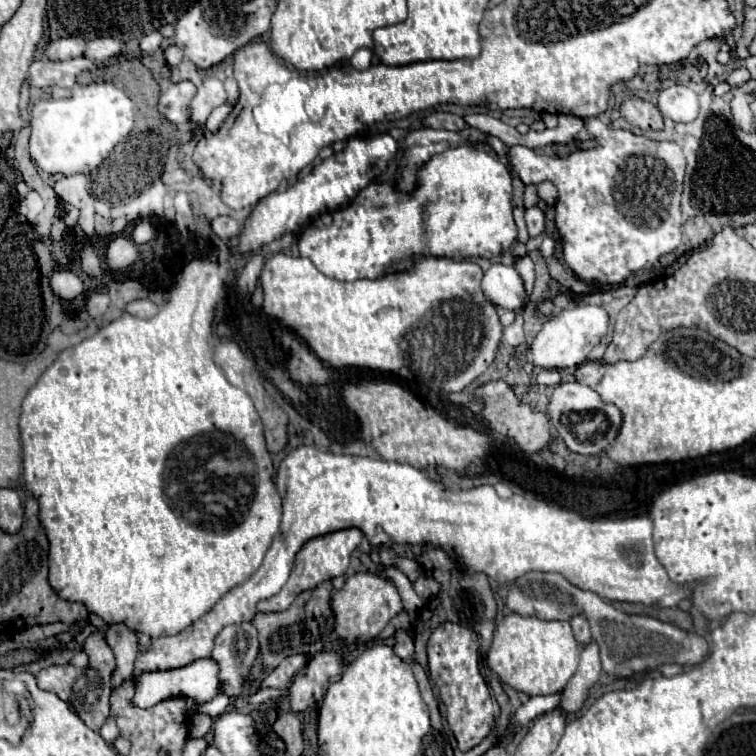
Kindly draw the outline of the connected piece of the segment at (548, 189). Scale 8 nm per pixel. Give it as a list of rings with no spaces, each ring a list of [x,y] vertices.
[[[545,181],[545,183],[539,183],[539,197],[547,203],[547,205],[553,205],[555,199],[557,199],[557,189],[553,183]]]

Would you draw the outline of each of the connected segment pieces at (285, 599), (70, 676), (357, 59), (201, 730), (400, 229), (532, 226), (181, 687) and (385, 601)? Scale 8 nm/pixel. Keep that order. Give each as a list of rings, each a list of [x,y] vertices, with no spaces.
[[[351,527],[351,529],[339,529],[339,531],[333,531],[333,533],[327,533],[327,535],[319,535],[319,537],[313,537],[309,539],[301,551],[297,553],[295,557],[295,565],[293,565],[293,571],[291,571],[291,577],[289,581],[285,583],[285,587],[269,597],[269,599],[263,599],[257,603],[257,609],[263,611],[263,613],[271,613],[271,611],[285,611],[293,599],[303,593],[303,591],[309,591],[313,587],[317,587],[319,583],[323,583],[325,579],[333,579],[333,577],[339,577],[347,571],[349,567],[349,557],[351,553],[359,547],[359,543],[363,541],[363,531],[357,529],[357,527]]]
[[[101,637],[101,663],[91,663],[87,669],[77,669],[73,665],[53,665],[37,673],[37,683],[41,689],[59,695],[59,699],[71,705],[73,711],[79,715],[79,719],[87,723],[87,727],[91,727],[93,731],[99,731],[105,719],[109,717],[109,695],[111,695],[109,681],[113,671],[115,671],[113,651],[105,643],[105,637]]]
[[[359,49],[353,57],[351,57],[351,65],[355,69],[367,69],[371,65],[371,49]]]
[[[198,714],[197,719],[197,728],[189,729],[190,737],[204,737],[208,734],[212,729],[211,726],[213,724],[212,718],[205,714]]]
[[[467,127],[461,133],[465,137],[465,143],[435,155],[419,171],[419,187],[415,189],[415,193],[403,195],[403,193],[395,193],[391,185],[371,183],[345,209],[339,209],[335,213],[325,213],[313,223],[309,223],[298,239],[300,256],[311,259],[315,267],[331,279],[355,281],[361,277],[375,279],[387,271],[407,269],[413,259],[423,255],[449,257],[449,259],[465,259],[465,257],[493,259],[503,251],[507,251],[517,239],[517,225],[513,221],[513,205],[511,205],[511,191],[513,191],[511,175],[495,155],[489,155],[487,151],[475,147],[477,129]]]
[[[531,207],[525,211],[525,221],[527,221],[527,229],[529,229],[529,235],[531,237],[537,237],[543,233],[543,211],[539,207]]]
[[[205,657],[189,663],[187,667],[179,667],[171,671],[147,671],[147,673],[143,671],[135,679],[133,705],[139,709],[147,709],[147,707],[153,707],[155,703],[161,703],[165,699],[175,699],[175,697],[189,697],[197,705],[203,705],[215,699],[217,695],[221,695],[221,687],[223,687],[223,681],[219,679],[219,665],[215,663],[215,659]]]
[[[355,573],[347,579],[341,591],[335,591],[333,595],[333,613],[335,613],[335,631],[345,643],[351,641],[367,641],[375,639],[379,631],[399,613],[403,611],[401,597],[397,593],[397,587],[375,573]]]

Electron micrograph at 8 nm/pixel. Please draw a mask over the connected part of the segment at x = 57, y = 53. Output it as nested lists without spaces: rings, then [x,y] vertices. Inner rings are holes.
[[[63,37],[57,41],[51,41],[45,55],[53,61],[65,61],[73,57],[83,57],[87,49],[87,41],[81,37]]]

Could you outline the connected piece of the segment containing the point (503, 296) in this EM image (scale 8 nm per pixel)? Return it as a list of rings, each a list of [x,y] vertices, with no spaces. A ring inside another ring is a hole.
[[[493,263],[483,275],[481,289],[485,297],[495,305],[501,305],[511,311],[515,311],[517,307],[523,307],[525,289],[523,289],[521,277],[513,267]]]

